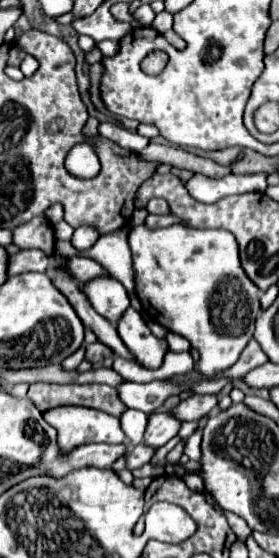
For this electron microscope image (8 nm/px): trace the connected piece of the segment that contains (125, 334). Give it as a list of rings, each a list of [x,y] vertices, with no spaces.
[[[131,306],[117,324],[117,332],[135,360],[145,368],[159,368],[163,354],[167,352],[167,342],[151,334],[149,326],[143,322],[141,314]]]

